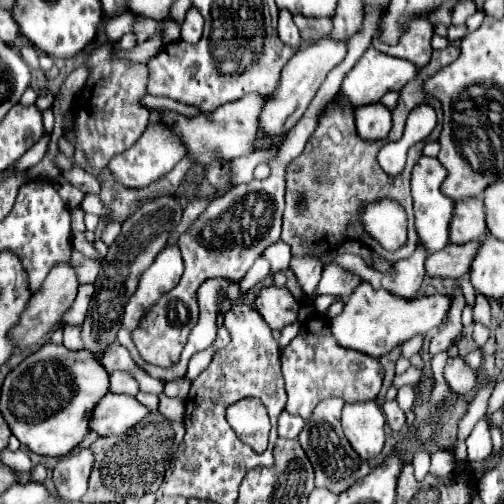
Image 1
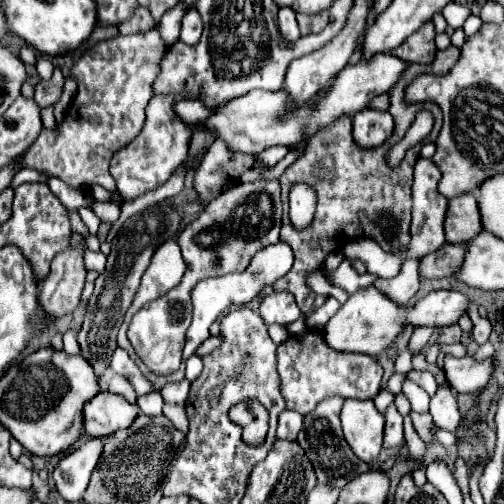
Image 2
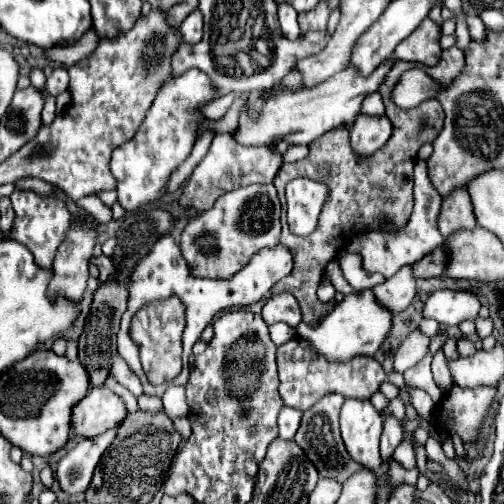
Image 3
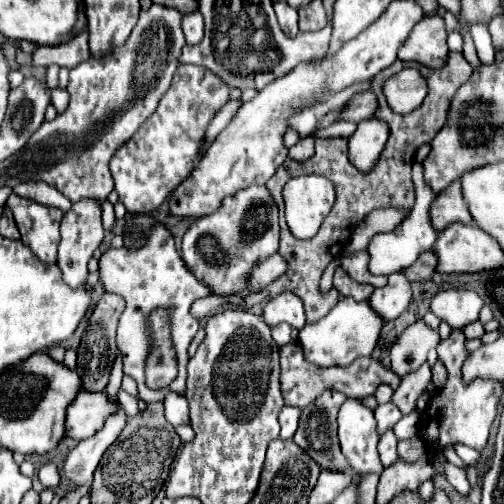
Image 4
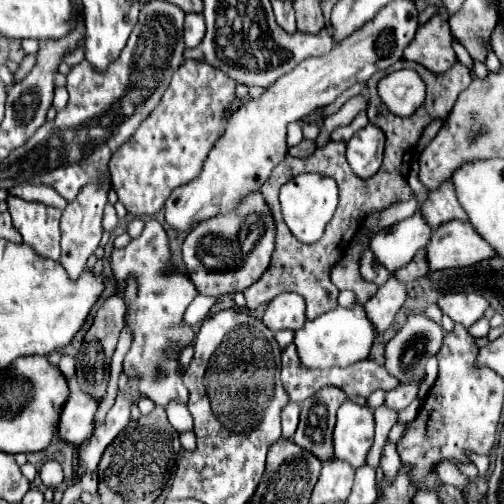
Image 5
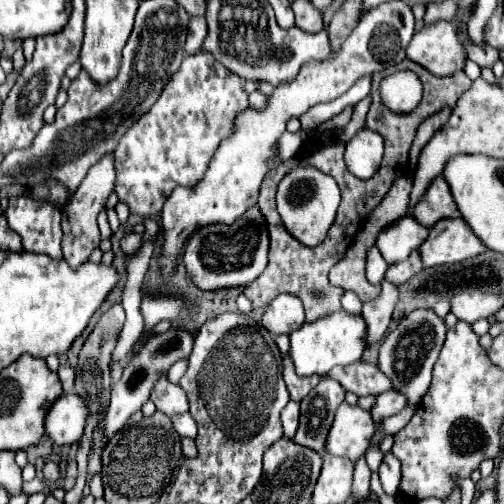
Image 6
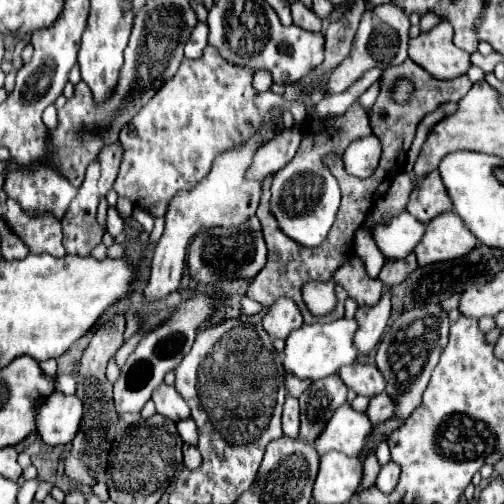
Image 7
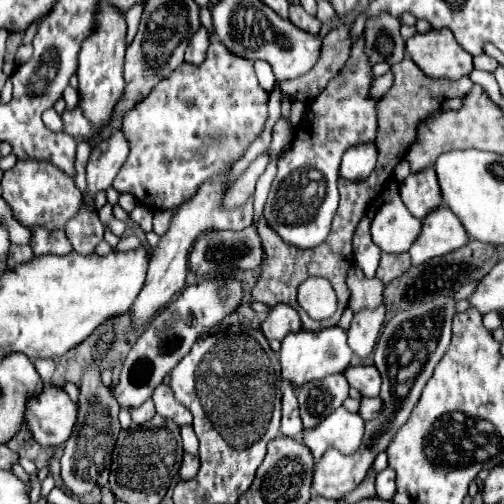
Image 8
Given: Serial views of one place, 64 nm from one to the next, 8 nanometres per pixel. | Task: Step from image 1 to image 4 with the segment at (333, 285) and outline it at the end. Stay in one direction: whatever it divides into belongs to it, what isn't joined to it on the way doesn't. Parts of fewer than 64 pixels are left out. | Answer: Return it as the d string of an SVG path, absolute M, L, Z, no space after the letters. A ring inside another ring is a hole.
M352 252L352 254L344 254L340 258L342 268L348 272L348 276L358 282L358 284L370 284L370 286L384 286L386 284L386 276L374 276L368 272L368 252Z

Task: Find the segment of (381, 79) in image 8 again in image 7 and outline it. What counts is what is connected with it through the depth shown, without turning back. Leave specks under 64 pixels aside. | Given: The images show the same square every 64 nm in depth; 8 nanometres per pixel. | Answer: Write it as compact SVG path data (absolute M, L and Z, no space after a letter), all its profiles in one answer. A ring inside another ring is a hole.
M372 84L372 86L370 86L370 88L360 96L358 104L360 104L364 110L372 108L372 104L374 104L374 100L376 100L376 94L378 94L378 84Z

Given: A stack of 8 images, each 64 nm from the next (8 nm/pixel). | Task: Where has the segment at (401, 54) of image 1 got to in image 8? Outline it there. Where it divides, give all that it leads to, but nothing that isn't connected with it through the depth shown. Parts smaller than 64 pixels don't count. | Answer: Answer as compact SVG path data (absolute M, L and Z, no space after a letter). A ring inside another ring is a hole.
M448 28L430 30L426 34L414 34L406 40L408 56L418 68L432 78L458 80L472 72L472 56L464 52Z

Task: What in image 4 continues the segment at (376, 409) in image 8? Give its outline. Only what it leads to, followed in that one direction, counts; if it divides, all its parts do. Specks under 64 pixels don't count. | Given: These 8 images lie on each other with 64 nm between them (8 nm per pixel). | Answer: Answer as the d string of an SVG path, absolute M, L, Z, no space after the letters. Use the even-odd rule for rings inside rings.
M424 362L418 370L408 372L402 378L402 384L398 386L398 390L392 396L392 402L402 410L402 414L410 414L416 406L416 398L422 392L430 392L434 394L438 388L432 384L432 372L428 362Z

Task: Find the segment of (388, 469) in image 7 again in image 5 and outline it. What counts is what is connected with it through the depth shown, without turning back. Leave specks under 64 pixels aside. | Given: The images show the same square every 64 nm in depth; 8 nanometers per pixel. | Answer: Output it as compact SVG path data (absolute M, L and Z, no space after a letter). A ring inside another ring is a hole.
M386 442L382 448L382 458L380 458L380 468L384 470L384 476L394 478L398 468L400 468L400 456L396 452L396 444L394 442Z

